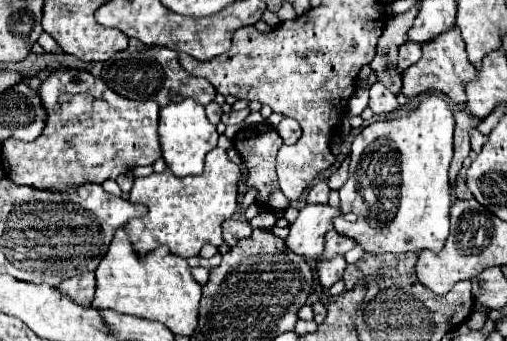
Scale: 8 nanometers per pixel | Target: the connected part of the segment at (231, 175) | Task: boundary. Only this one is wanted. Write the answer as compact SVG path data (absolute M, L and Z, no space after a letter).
M214 148L206 154L204 172L198 176L176 178L166 168L160 174L152 172L146 178L136 178L128 200L134 204L144 204L148 208L146 216L134 218L124 224L128 240L132 242L136 254L144 258L150 250L156 250L158 246L168 246L172 254L192 258L198 256L204 244L220 246L222 222L228 220L238 208L236 196L240 174L240 166L228 160L226 150Z

